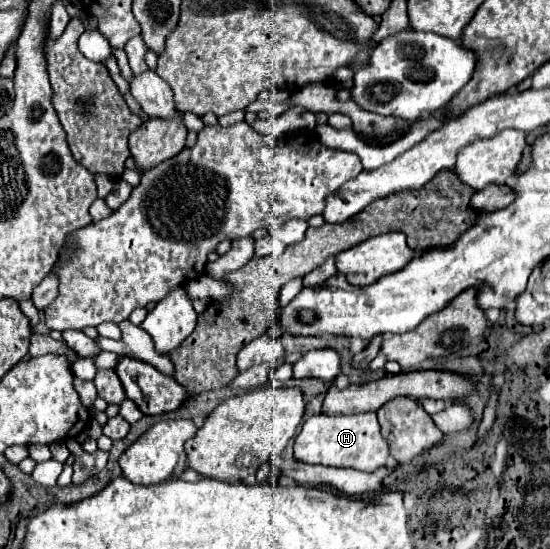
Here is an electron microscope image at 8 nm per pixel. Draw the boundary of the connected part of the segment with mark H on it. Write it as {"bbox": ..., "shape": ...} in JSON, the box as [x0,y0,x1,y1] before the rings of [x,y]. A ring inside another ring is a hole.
{"bbox":[295,412,389,472],"shape":[[[361,412],[349,416],[325,416],[317,414],[307,418],[299,436],[295,438],[295,458],[307,464],[341,466],[373,472],[387,464],[389,444],[381,434],[381,424],[375,412]]]}

